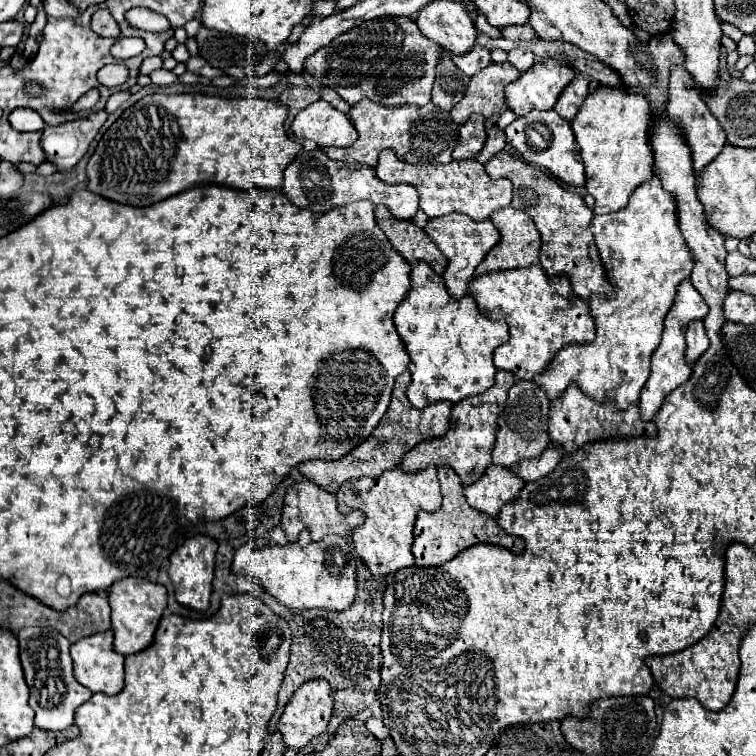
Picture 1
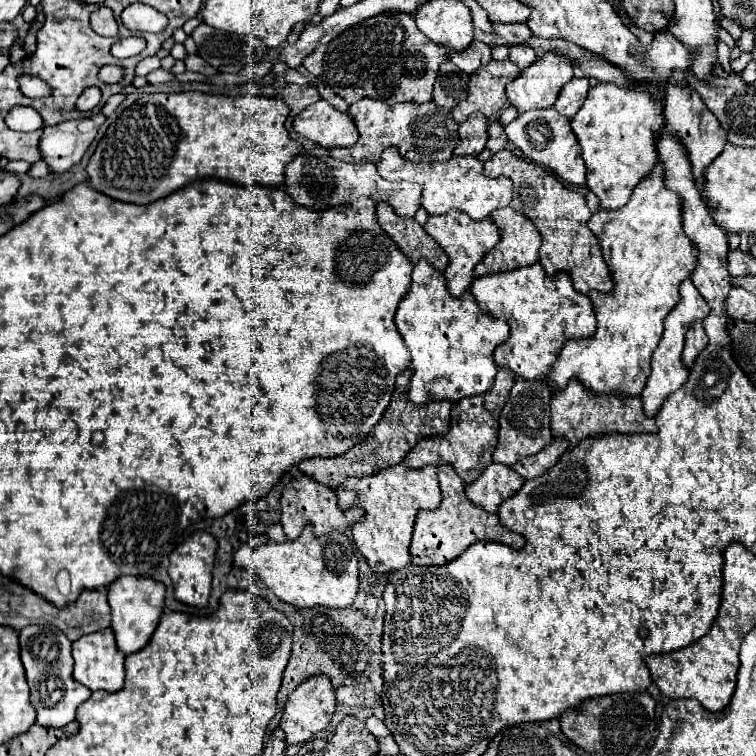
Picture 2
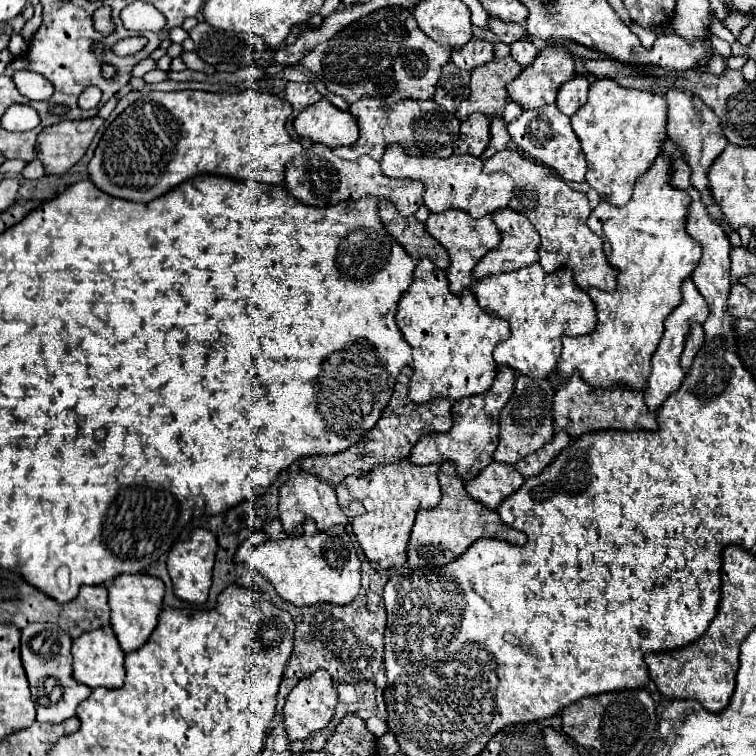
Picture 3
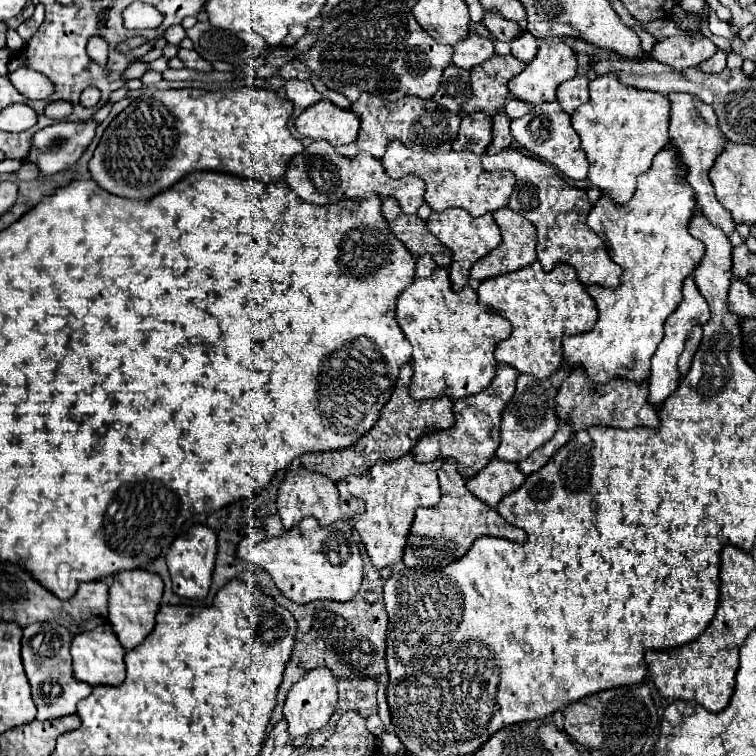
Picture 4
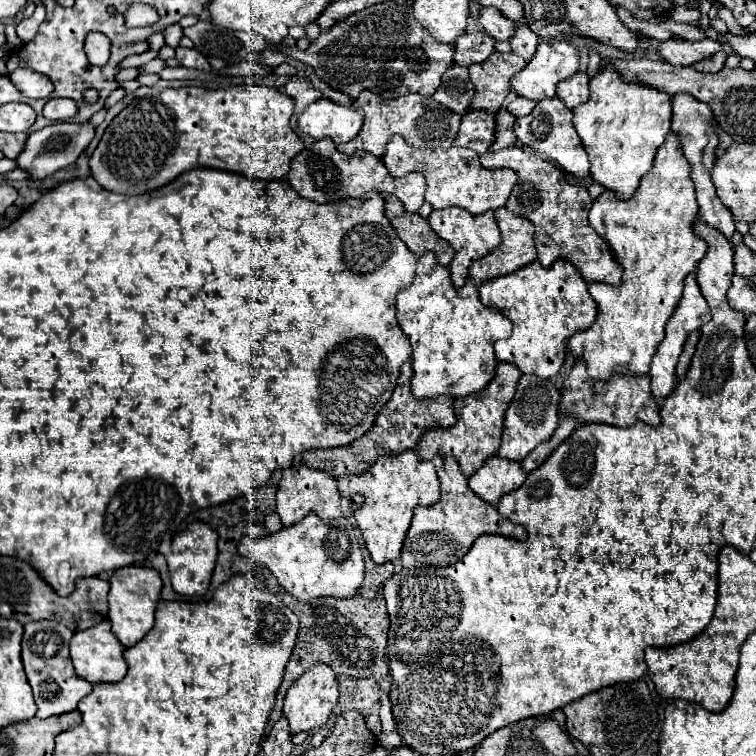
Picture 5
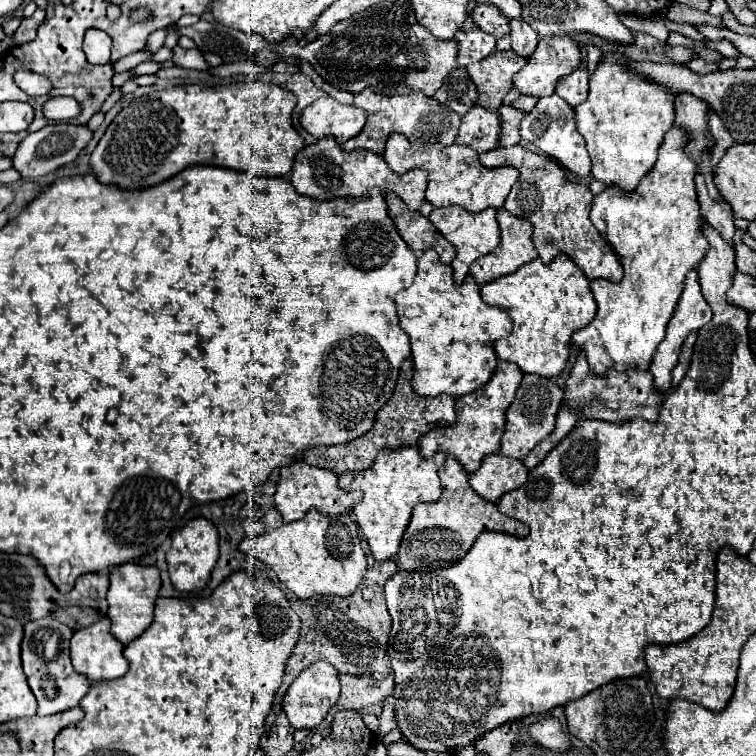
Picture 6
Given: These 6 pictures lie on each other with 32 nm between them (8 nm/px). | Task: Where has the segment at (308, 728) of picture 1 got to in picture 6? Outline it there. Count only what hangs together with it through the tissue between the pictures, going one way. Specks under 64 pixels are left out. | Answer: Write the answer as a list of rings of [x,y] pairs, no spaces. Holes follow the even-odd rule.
[[[316,662],[308,670],[304,670],[304,674],[300,674],[296,678],[296,682],[288,688],[282,708],[284,708],[292,728],[296,728],[296,730],[314,728],[314,726],[322,724],[322,720],[326,718],[330,708],[336,704],[338,696],[340,696],[340,680],[338,680],[336,670],[332,670],[332,666],[328,662]]]

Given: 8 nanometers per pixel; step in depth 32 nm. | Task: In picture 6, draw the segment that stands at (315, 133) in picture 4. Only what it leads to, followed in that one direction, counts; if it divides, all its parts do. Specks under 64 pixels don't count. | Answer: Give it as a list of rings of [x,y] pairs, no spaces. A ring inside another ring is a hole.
[[[330,96],[318,98],[300,116],[300,126],[316,140],[332,136],[338,144],[354,138],[364,128],[364,122],[364,110],[356,106],[344,106]]]

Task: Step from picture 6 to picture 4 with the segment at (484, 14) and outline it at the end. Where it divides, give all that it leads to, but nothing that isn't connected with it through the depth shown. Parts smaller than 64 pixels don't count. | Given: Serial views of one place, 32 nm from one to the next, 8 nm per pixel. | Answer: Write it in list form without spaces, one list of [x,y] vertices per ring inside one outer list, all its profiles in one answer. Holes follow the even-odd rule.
[[[486,12],[486,16],[484,16],[484,26],[486,26],[486,28],[496,36],[496,40],[500,40],[500,42],[512,42],[514,38],[518,38],[518,36],[524,32],[522,24],[508,22],[508,20],[500,18],[498,14],[488,14],[488,12]]]

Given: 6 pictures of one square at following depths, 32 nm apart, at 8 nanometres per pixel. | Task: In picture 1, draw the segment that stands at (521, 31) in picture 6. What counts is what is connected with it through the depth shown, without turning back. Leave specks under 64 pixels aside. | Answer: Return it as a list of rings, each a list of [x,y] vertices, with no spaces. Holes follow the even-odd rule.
[[[512,50],[512,52],[508,52],[508,62],[518,72],[526,72],[528,68],[534,66],[534,54],[532,52],[522,52],[522,50]]]

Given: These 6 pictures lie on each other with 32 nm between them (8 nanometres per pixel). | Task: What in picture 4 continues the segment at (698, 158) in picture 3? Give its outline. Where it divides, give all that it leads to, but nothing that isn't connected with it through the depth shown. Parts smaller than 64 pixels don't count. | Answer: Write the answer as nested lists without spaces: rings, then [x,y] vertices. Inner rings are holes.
[[[672,92],[672,94],[668,94],[668,100],[670,100],[670,130],[668,130],[668,134],[670,134],[670,140],[676,142],[678,152],[682,156],[684,164],[690,170],[688,172],[688,182],[692,184],[692,188],[694,188],[694,192],[698,196],[696,200],[700,202],[700,206],[704,210],[704,216],[714,226],[720,226],[726,236],[730,236],[734,232],[734,222],[732,222],[732,218],[728,218],[728,212],[716,200],[714,188],[712,188],[710,178],[708,178],[708,172],[710,172],[716,156],[726,146],[726,136],[718,128],[718,118],[716,118],[714,110],[708,104],[704,104],[700,98],[692,96],[692,94]]]

